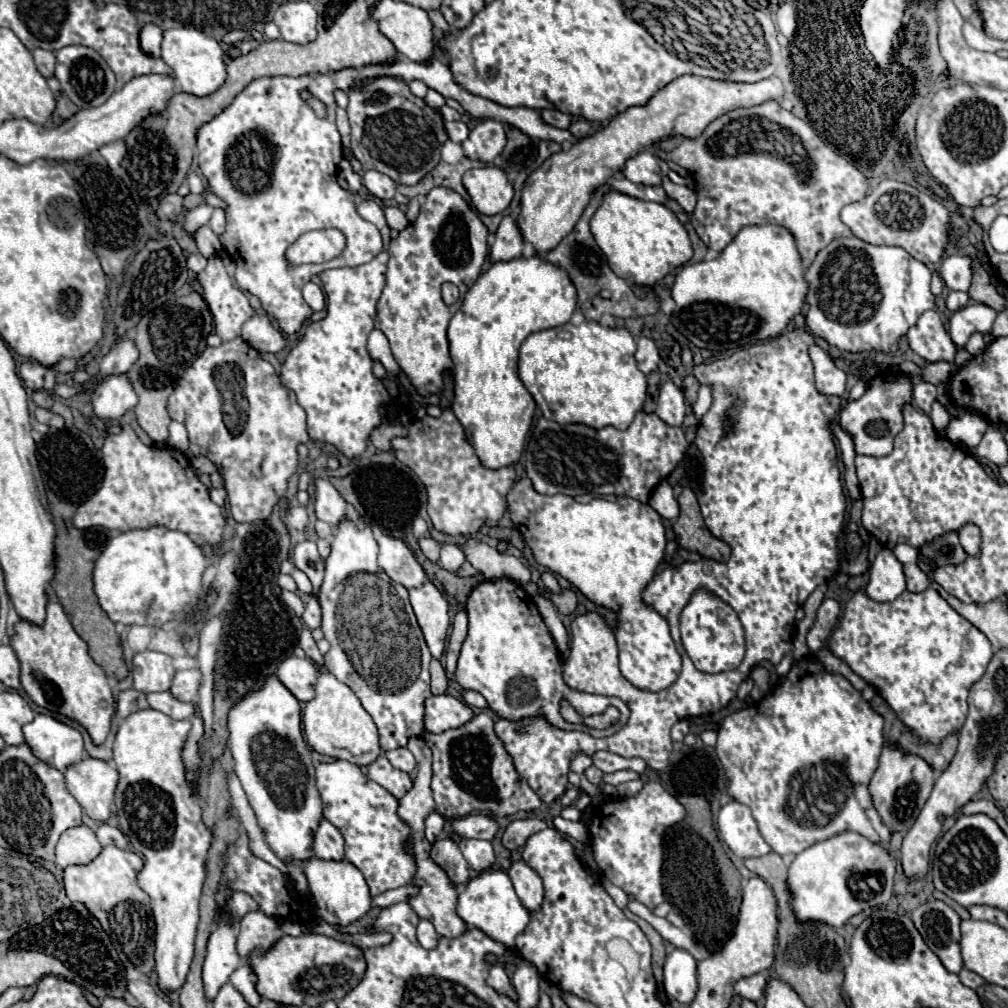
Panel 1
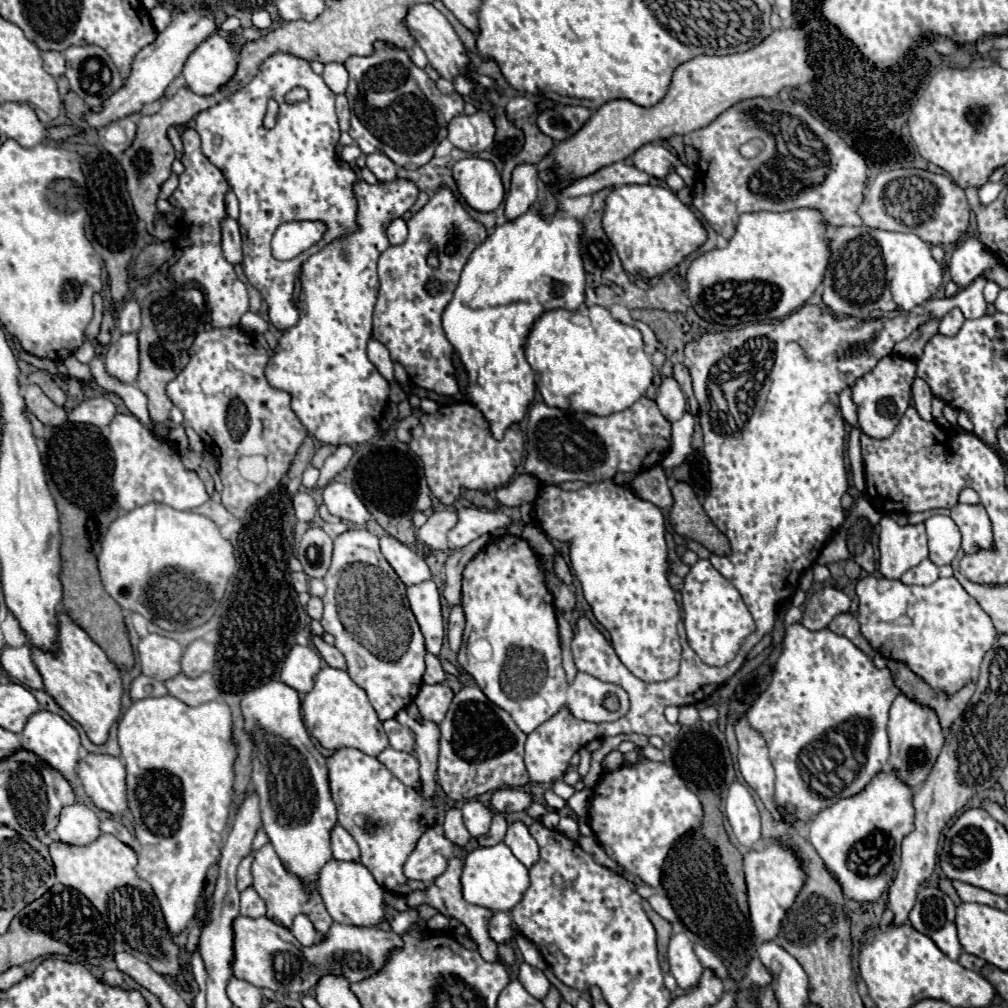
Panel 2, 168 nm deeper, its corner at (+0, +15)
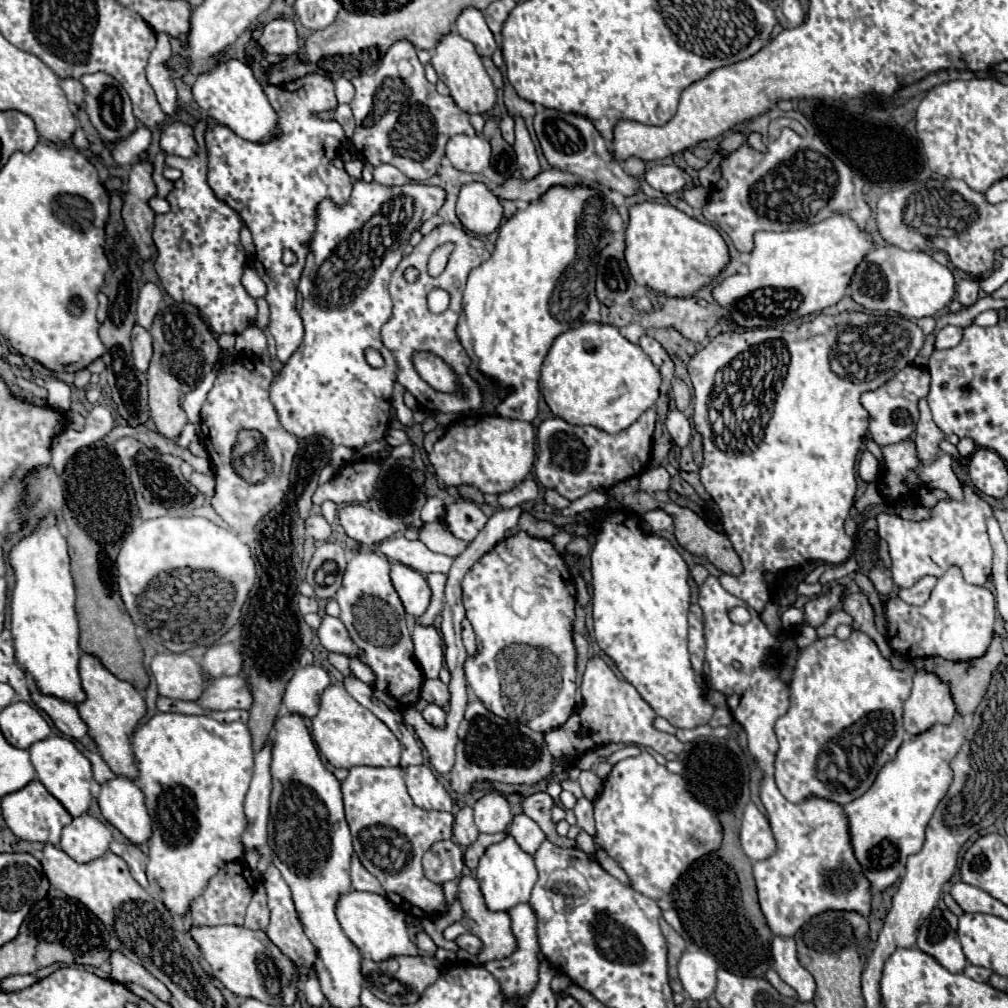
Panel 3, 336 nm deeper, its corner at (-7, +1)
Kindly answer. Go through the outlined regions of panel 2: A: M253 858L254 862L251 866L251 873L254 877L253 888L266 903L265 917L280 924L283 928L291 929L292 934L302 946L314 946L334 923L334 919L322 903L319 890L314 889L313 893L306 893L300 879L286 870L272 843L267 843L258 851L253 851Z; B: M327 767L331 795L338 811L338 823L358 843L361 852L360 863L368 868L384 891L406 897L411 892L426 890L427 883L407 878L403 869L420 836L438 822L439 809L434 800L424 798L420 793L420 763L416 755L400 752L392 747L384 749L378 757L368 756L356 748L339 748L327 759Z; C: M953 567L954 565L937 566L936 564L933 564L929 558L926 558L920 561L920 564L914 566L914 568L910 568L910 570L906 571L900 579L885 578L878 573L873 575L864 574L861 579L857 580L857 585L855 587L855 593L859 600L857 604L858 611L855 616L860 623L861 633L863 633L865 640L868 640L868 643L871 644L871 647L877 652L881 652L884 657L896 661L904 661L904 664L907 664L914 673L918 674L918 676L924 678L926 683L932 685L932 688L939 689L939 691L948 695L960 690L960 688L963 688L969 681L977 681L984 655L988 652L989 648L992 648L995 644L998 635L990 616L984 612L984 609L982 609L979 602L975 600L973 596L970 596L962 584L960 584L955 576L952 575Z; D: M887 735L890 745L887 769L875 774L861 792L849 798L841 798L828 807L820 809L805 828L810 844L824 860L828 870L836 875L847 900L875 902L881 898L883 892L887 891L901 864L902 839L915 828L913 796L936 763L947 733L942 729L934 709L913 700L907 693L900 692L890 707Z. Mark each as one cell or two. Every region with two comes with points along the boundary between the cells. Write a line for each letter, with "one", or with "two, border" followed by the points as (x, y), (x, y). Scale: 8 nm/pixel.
A: two, border (291, 928), (293, 920), (300, 913), (303, 913), (312, 922), (320, 936)
B: two, border (378, 757), (377, 759), (403, 783), (419, 791)
C: two, border (951, 575), (938, 577), (927, 585), (904, 584), (898, 579)
D: two, border (887, 769), (894, 768), (898, 775), (915, 790)

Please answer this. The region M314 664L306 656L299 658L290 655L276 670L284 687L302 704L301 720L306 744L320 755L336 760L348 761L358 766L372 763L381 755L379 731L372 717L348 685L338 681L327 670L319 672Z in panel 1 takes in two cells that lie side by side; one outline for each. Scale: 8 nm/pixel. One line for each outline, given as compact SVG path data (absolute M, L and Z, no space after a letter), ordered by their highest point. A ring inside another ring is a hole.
M290 655L276 670L278 679L302 705L315 697L315 683L319 677L319 671L315 669L314 664L315 662L306 656L299 658L296 655Z
M327 670L319 672L315 697L302 705L301 720L306 744L320 755L358 766L368 765L381 755L379 731L372 717L362 707L352 689Z

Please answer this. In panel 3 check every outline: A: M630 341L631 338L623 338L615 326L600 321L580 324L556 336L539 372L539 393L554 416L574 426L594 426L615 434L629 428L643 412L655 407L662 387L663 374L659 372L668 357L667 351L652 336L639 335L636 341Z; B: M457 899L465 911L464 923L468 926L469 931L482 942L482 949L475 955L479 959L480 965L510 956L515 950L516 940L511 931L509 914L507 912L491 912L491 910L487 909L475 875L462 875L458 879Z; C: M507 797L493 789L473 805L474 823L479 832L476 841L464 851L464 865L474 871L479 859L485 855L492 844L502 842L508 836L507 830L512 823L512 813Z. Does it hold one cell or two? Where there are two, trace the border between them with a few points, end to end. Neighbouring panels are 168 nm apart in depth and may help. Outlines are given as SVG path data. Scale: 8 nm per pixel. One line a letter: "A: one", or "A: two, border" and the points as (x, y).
A: two, border (636, 341), (650, 360), (660, 368)
B: one
C: two, border (506, 831), (492, 833), (479, 833)

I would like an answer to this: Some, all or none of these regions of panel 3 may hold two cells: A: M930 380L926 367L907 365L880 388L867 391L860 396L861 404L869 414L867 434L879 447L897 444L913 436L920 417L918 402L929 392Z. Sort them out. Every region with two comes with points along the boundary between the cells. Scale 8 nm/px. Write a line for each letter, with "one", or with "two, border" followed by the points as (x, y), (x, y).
A: one

